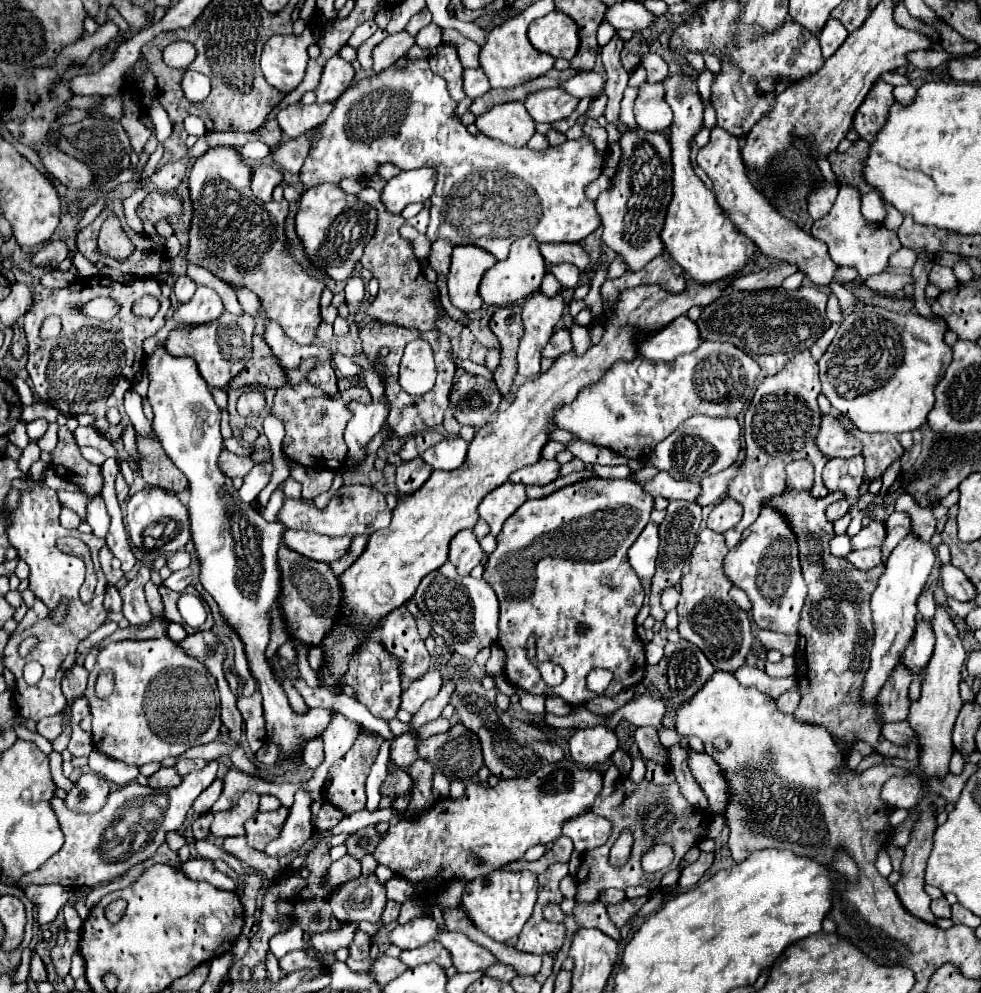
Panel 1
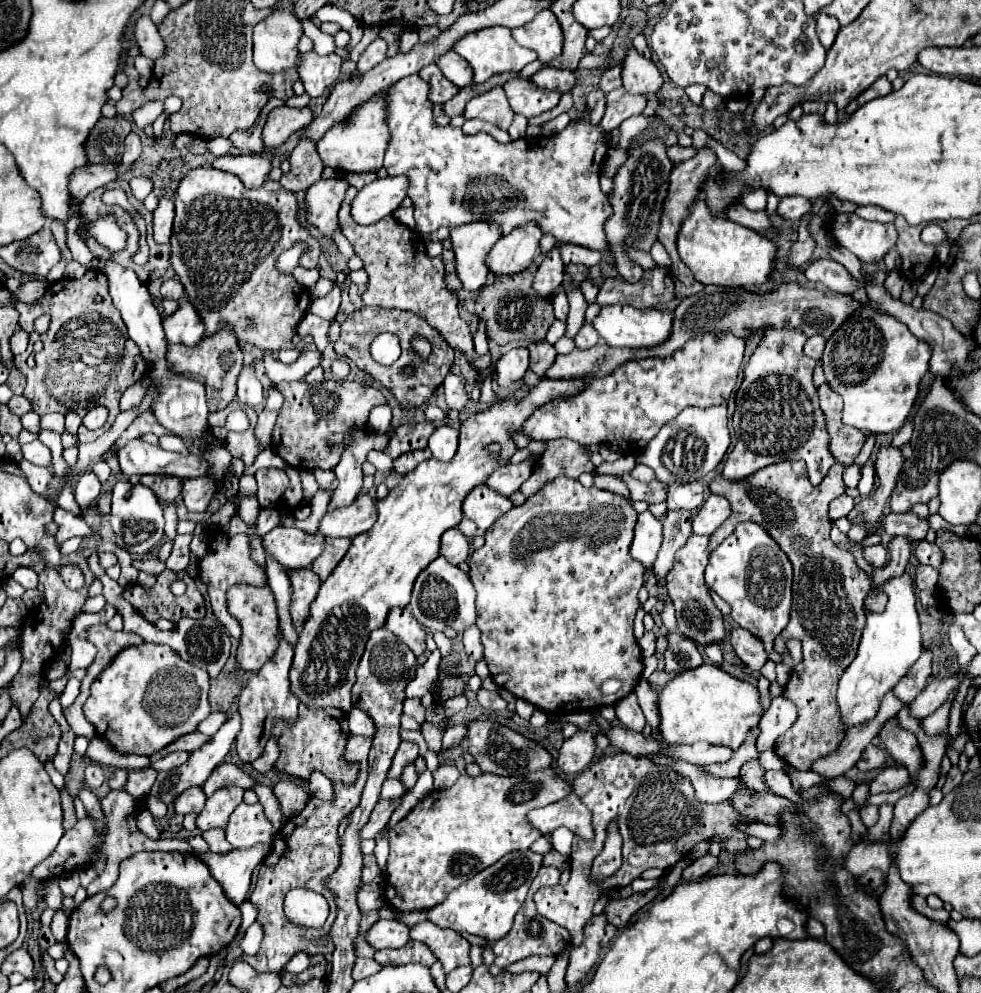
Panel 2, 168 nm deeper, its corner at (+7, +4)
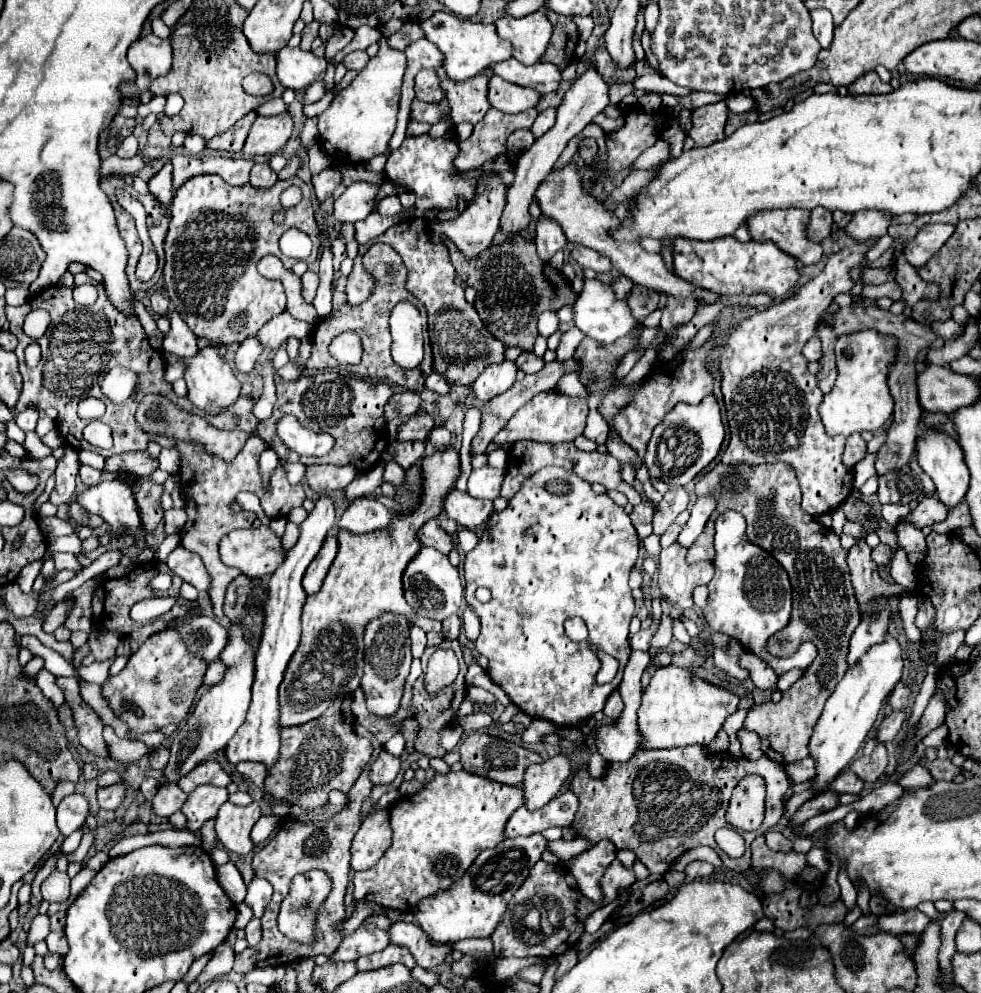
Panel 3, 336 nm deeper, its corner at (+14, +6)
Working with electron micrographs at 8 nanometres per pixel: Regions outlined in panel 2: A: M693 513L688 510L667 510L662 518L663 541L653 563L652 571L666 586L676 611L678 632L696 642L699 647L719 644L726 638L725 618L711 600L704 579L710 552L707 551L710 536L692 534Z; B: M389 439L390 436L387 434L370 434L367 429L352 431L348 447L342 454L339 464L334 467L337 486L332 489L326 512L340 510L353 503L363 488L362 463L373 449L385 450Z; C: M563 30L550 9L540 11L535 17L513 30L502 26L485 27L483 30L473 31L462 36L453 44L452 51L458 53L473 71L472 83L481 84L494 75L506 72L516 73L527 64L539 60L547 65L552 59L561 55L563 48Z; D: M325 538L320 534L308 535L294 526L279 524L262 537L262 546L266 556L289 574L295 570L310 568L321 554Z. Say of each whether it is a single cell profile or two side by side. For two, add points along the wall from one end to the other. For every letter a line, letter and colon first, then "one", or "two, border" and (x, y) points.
A: two, border (692, 534), (674, 553), (673, 564), (661, 579)
B: one
C: two, border (511, 30), (510, 34), (521, 45), (530, 48), (536, 54), (537, 59)
D: one

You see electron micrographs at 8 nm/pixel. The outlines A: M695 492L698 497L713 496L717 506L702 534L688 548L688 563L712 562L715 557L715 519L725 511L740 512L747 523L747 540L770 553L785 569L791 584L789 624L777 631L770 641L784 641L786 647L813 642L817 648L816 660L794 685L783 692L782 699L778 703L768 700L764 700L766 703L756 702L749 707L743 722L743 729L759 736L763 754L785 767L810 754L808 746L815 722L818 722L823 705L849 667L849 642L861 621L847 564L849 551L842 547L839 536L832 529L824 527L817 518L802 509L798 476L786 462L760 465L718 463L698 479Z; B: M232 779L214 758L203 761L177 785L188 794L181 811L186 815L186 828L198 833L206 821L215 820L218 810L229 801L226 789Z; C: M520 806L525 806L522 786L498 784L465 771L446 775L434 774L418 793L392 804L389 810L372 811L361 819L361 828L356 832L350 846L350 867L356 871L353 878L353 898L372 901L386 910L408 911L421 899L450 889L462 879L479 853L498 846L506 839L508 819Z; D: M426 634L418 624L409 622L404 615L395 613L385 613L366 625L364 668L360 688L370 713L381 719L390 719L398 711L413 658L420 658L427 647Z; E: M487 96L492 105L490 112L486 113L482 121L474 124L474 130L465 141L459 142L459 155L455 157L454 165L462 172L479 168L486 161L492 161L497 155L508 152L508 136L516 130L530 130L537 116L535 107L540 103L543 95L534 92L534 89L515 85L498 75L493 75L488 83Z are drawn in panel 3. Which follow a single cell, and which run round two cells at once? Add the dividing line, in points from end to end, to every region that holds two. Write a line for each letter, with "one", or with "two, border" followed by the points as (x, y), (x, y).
A: one
B: two, border (225, 787), (204, 783), (194, 788), (188, 794)
C: two, border (389, 810), (390, 844), (374, 864), (356, 872)
D: two, border (409, 622), (407, 631), (410, 654), (413, 657)
E: two, border (492, 108), (497, 108), (507, 113), (519, 113), (530, 107), (534, 108)

